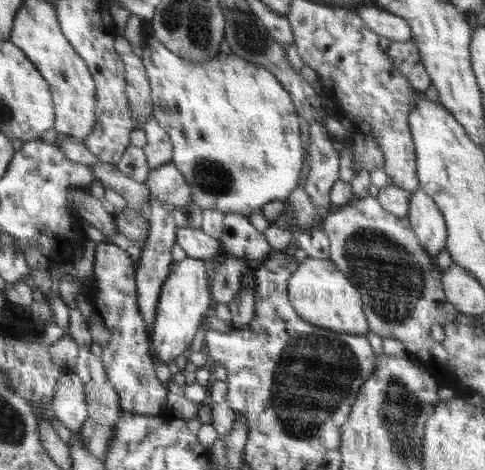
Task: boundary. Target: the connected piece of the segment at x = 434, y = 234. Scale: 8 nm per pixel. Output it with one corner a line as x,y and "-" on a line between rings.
414,190
409,197
407,219
428,255
436,257
445,250
447,226
442,212
424,190

